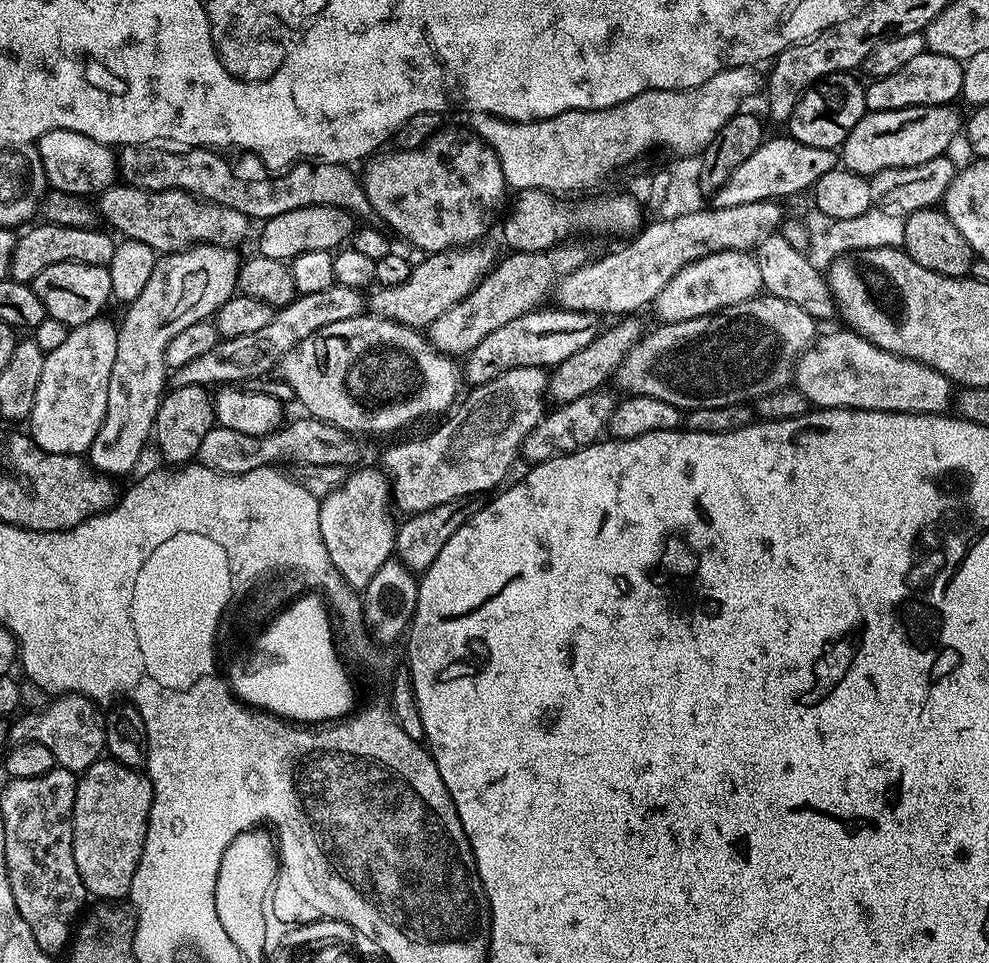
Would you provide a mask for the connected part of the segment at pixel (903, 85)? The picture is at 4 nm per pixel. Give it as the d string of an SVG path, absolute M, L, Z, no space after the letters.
M925 51L918 58L906 62L902 70L894 70L889 76L878 76L864 89L864 106L867 111L902 110L914 106L930 106L931 104L952 104L955 96L964 91L964 64L954 58L946 58L946 54L934 54Z

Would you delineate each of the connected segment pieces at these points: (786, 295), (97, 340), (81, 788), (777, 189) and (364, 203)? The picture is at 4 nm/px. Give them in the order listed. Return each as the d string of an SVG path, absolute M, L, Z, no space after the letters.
M769 234L756 245L754 257L758 264L763 291L774 298L782 298L810 314L812 319L823 322L834 314L834 305L827 281L818 274L817 265L801 249L790 246L786 238L779 234Z
M105 318L75 325L66 342L44 357L42 378L30 417L30 435L43 452L83 457L89 451L106 418L110 370L118 350L117 325Z
M101 758L91 764L77 779L72 811L72 845L78 874L89 893L100 902L120 902L128 896L134 882L134 870L144 849L148 815L152 805L152 782L143 771L128 768L111 758Z
M781 134L765 139L763 144L738 166L728 179L726 186L716 192L715 207L742 206L759 200L779 201L780 196L792 196L795 192L807 193L816 185L822 174L830 174L830 170L838 167L838 152L835 148L819 148L806 146L793 136Z
M324 161L298 162L291 165L285 172L285 180L276 184L276 200L264 204L262 212L258 212L258 220L267 220L278 214L296 210L296 208L310 207L310 205L326 205L343 208L353 219L361 220L367 227L381 231L384 223L380 215L373 212L369 199L359 179L351 173L352 170L343 164L326 163Z

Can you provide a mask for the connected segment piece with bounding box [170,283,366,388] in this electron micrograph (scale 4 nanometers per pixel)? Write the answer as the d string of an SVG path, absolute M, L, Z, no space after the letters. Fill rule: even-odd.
M334 283L318 294L300 294L285 308L279 309L258 334L241 334L239 338L221 339L213 348L206 350L206 354L194 358L194 362L186 362L186 366L175 369L170 376L172 388L182 386L236 386L240 380L248 380L251 376L264 376L275 369L280 359L292 348L296 347L310 334L322 330L322 326L330 326L333 322L346 322L346 318L361 315L365 309L366 300L362 297L361 289L350 288ZM364 306L364 308L363 308Z

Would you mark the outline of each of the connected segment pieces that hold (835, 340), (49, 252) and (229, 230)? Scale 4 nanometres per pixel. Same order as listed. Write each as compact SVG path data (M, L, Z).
M843 330L832 332L829 336L817 335L816 339L799 353L794 367L794 387L801 392L809 405L816 408L856 408L860 412L905 412L922 414L935 412L944 414L949 411L954 385L945 376L928 368L916 360L906 360L864 340L856 332Z
M41 223L37 228L29 227L24 230L29 232L21 231L17 235L10 269L10 278L14 282L31 284L34 278L38 278L38 274L42 274L42 270L46 270L46 266L58 266L58 262L82 262L86 266L106 266L117 246L117 241L111 240L100 232L101 230L75 229L74 226Z
M118 182L98 196L98 210L121 233L121 237L146 242L157 254L179 252L194 244L216 244L220 248L239 245L248 236L250 219L238 210L224 208L208 200L201 200L188 192L174 189L149 192L127 182Z

